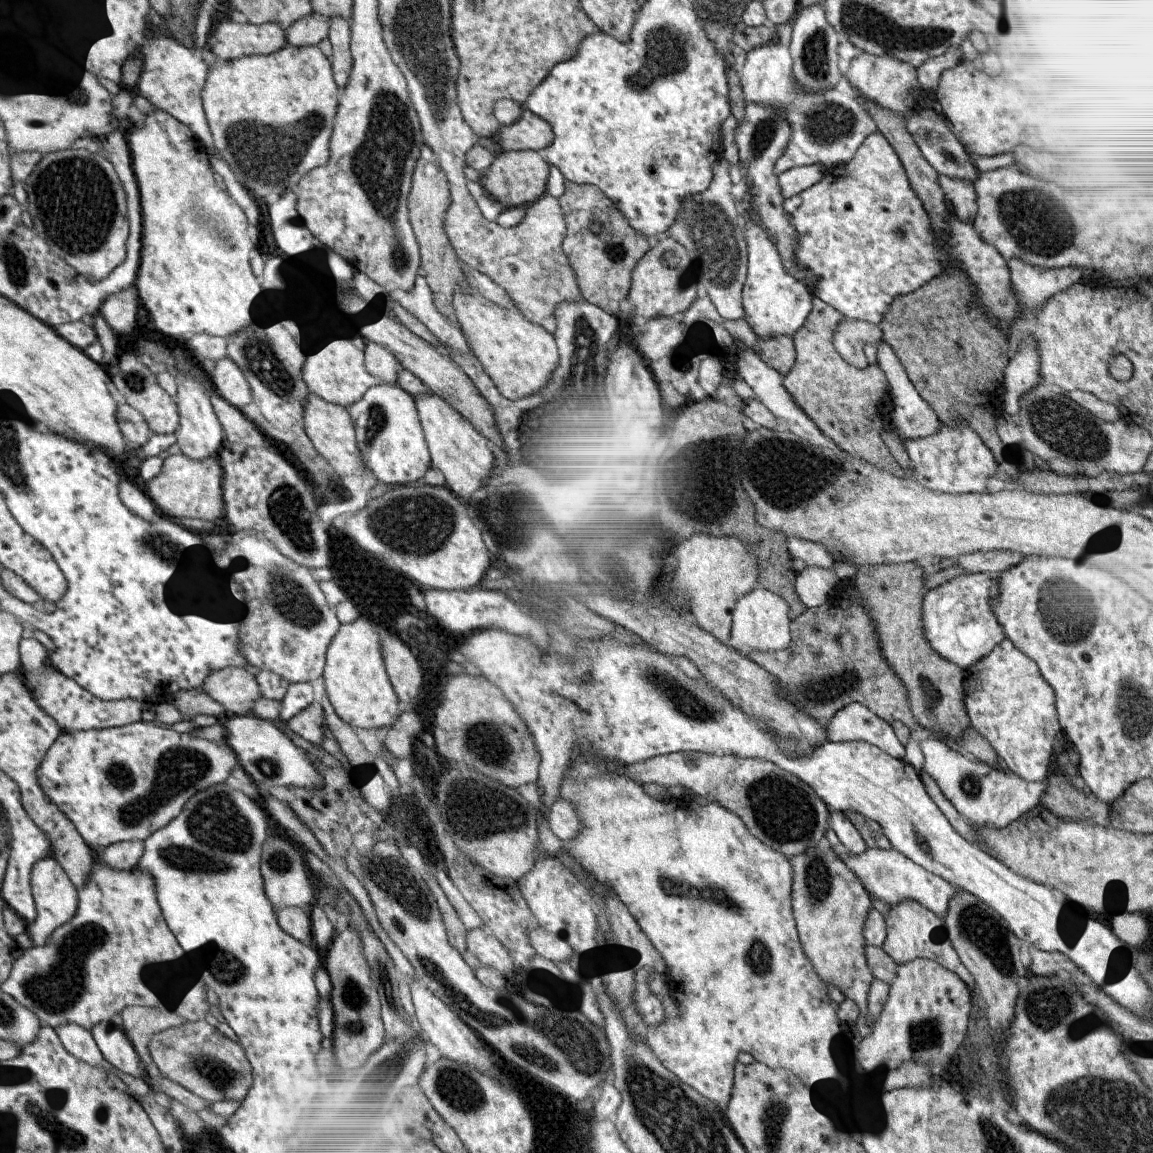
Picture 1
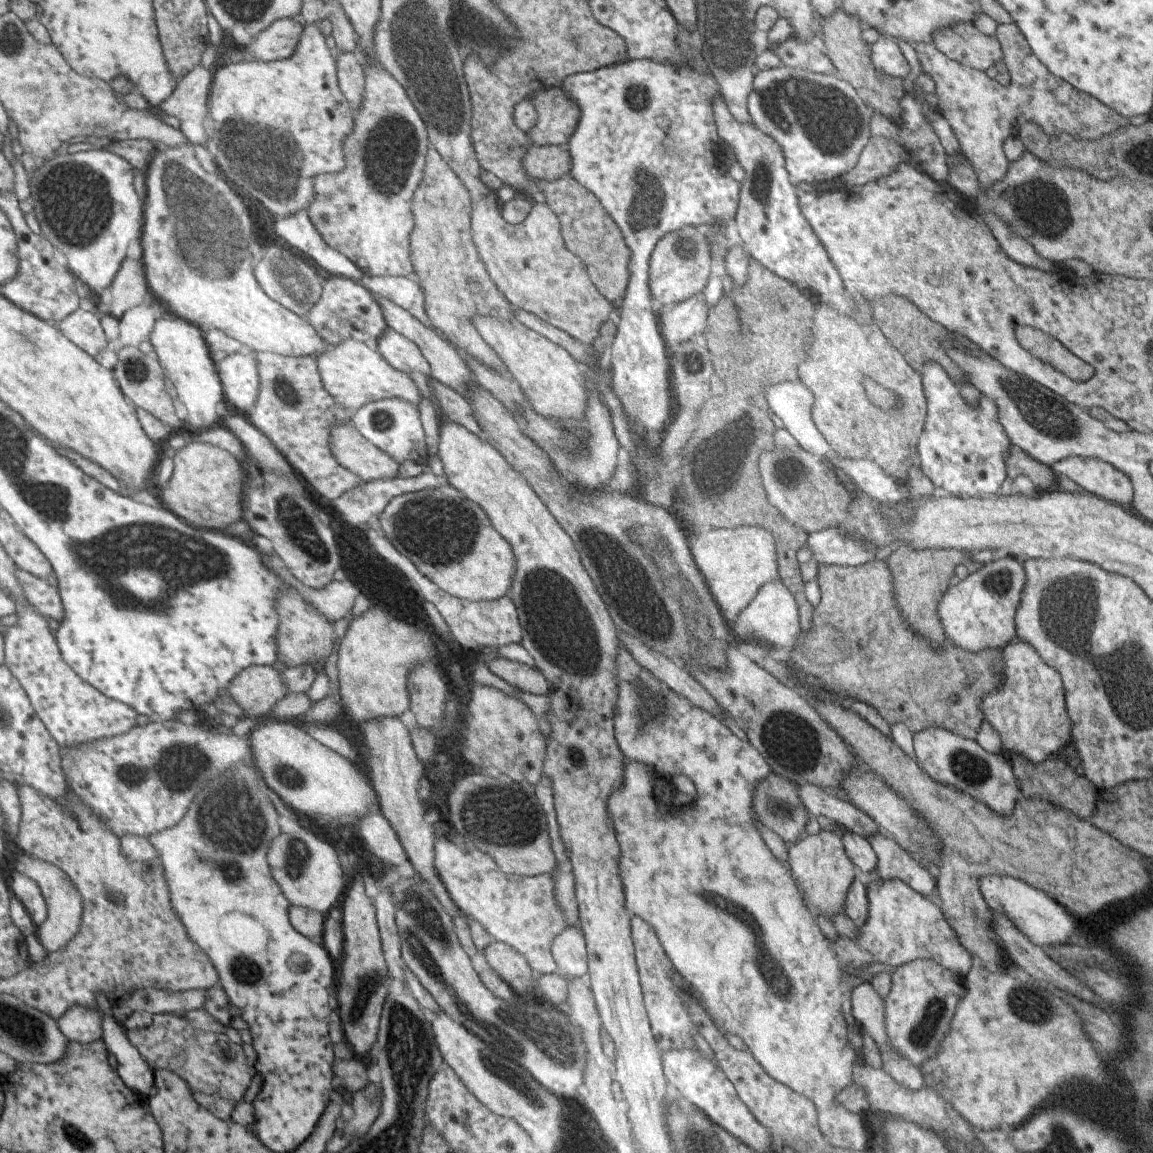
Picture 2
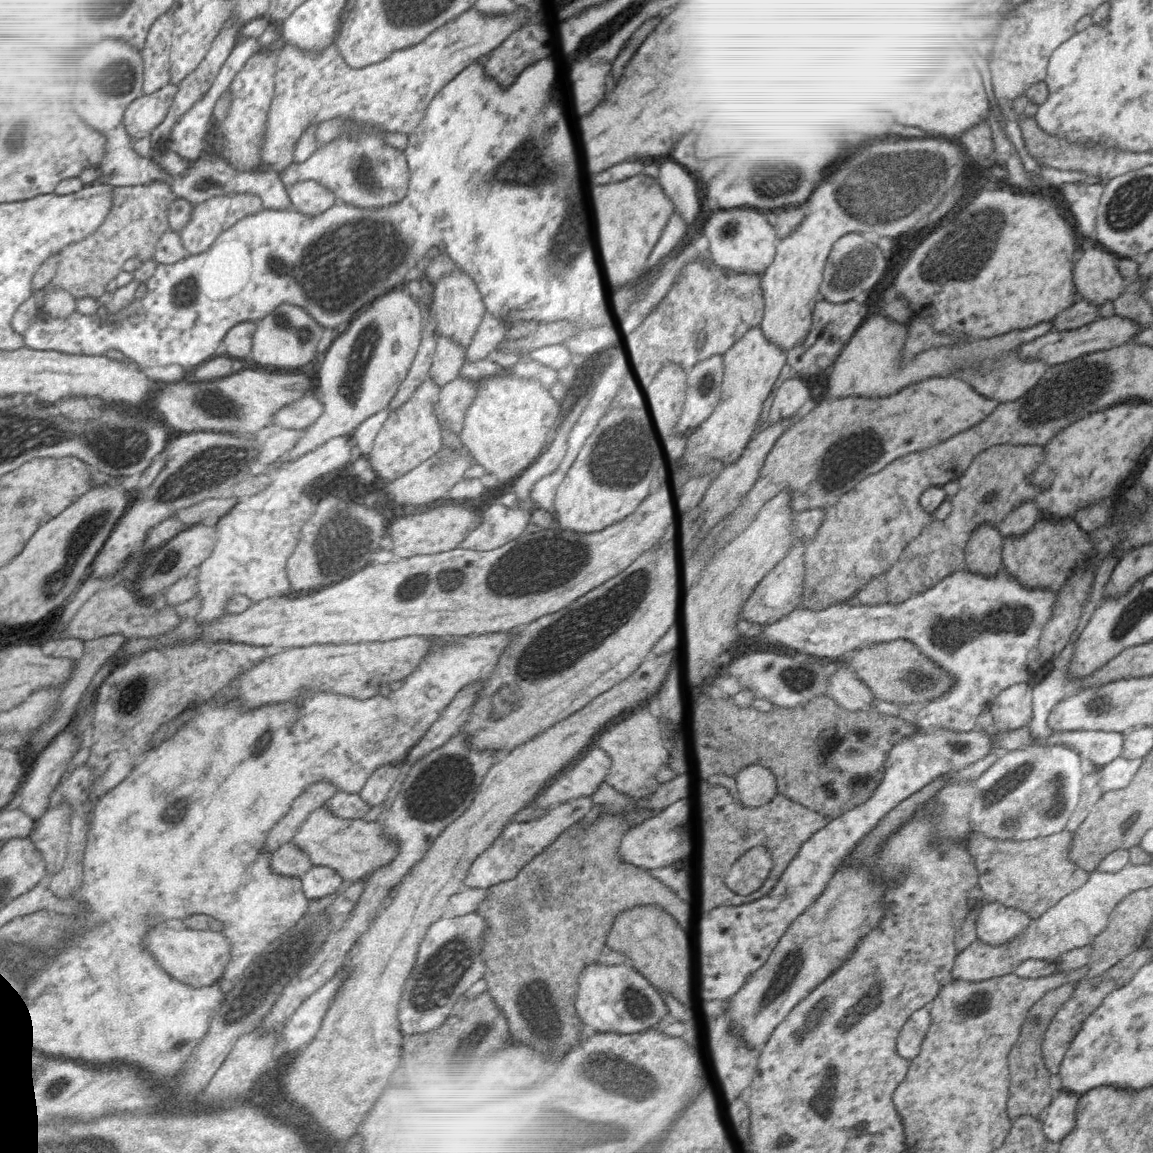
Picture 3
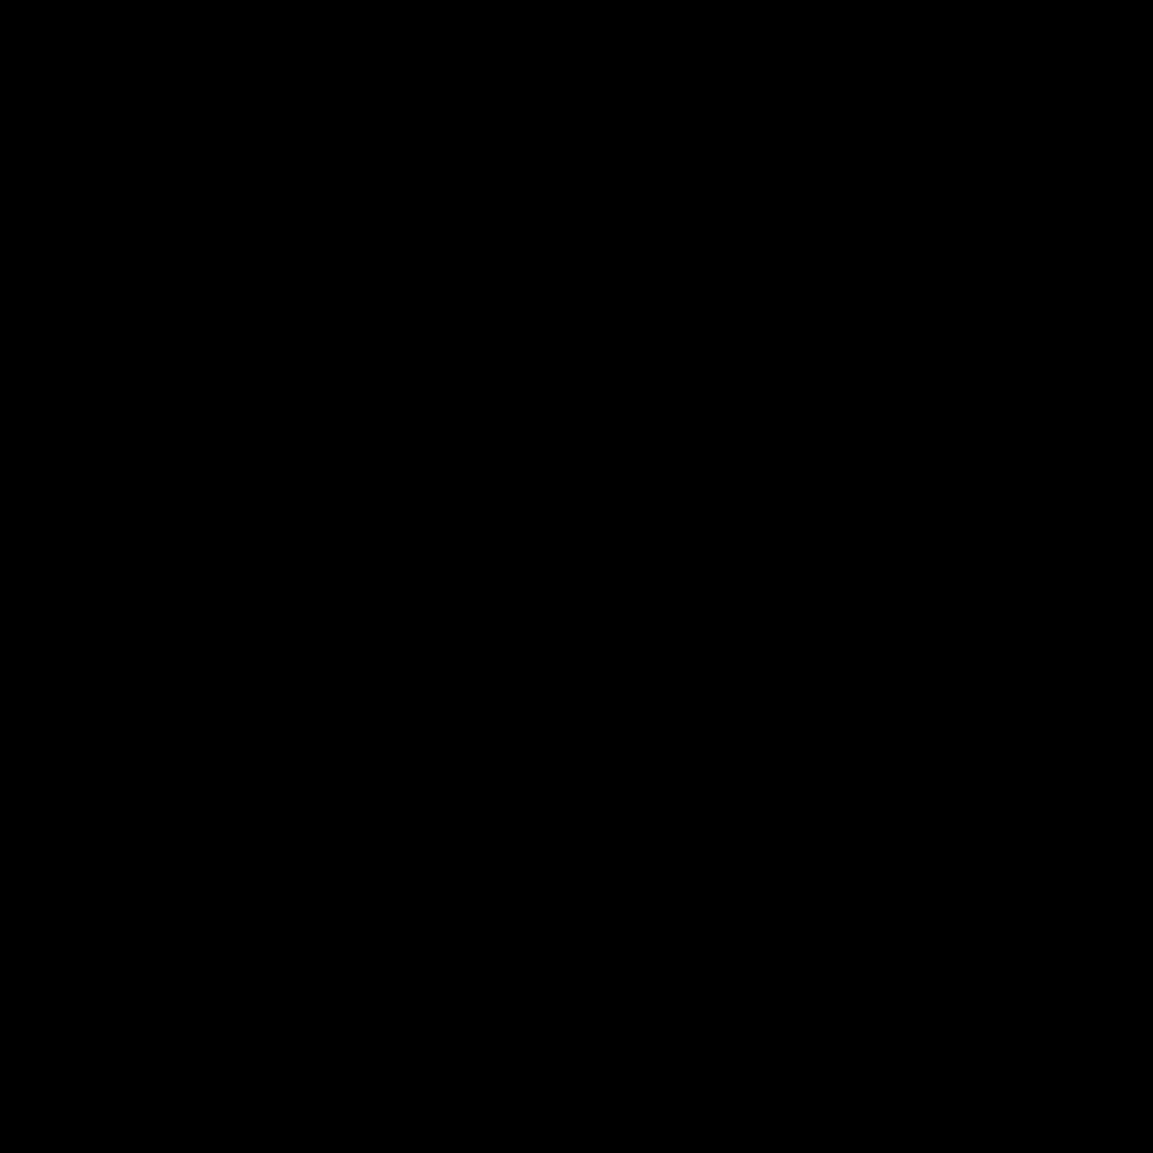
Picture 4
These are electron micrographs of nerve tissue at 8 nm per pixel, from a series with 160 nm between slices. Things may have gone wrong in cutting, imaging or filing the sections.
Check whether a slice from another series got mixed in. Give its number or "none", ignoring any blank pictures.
none

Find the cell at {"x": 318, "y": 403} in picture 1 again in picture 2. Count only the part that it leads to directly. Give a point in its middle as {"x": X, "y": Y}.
{"x": 370, "y": 464}

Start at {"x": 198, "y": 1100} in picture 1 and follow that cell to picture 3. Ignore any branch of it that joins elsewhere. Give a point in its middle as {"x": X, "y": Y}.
{"x": 139, "y": 216}

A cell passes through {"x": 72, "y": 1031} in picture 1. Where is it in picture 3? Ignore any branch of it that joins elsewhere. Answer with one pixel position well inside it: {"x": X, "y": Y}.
{"x": 142, "y": 118}

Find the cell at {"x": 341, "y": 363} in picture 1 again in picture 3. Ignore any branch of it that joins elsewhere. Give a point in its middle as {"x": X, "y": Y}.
{"x": 751, "y": 365}

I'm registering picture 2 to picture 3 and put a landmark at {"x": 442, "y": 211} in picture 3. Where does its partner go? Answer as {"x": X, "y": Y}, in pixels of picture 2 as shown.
{"x": 205, "y": 694}

